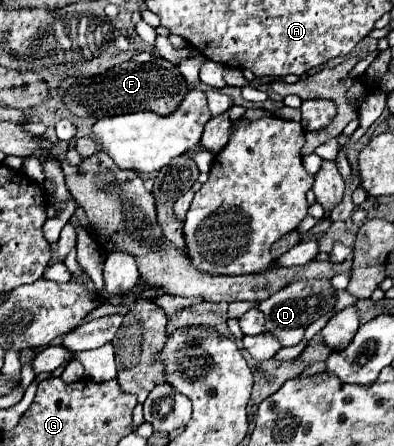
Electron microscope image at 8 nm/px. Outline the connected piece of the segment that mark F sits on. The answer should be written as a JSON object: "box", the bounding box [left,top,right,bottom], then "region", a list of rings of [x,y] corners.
{"box":[57,57,189,119],"region":[[[155,57],[147,63],[127,61],[89,79],[77,79],[67,85],[61,83],[57,95],[65,103],[65,109],[75,117],[101,119],[107,115],[121,115],[121,113],[135,113],[135,111],[151,111],[161,117],[167,117],[177,111],[187,91],[189,87],[183,75],[179,73],[177,65],[161,57]]]}

